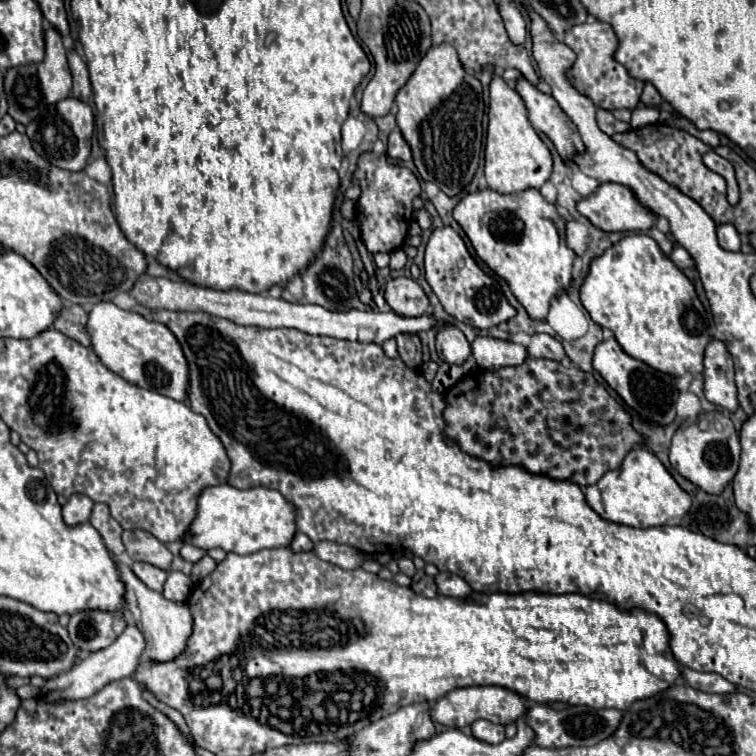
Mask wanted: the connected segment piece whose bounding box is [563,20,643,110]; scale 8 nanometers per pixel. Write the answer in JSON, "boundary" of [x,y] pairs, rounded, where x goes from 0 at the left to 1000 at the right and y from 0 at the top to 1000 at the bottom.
{"boundary":[[[792,26],[758,34],[747,42],[745,56],[761,66],[763,82],[755,90],[755,101],[761,103],[761,114],[766,122],[776,124],[792,143],[800,146],[816,146],[816,143],[832,143],[837,146],[845,138],[845,127],[851,122],[851,108],[832,101],[824,85],[813,79],[813,66],[819,61],[819,53],[806,32],[798,32]]]}

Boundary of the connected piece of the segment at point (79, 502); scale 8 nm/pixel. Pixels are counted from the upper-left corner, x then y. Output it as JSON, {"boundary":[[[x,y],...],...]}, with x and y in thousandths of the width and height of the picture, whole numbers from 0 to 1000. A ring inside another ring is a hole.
{"boundary":[[[107,653],[94,656],[83,669],[83,688],[91,696],[112,693],[118,690],[120,675],[123,675],[123,661],[118,661],[118,656],[107,656]]]}

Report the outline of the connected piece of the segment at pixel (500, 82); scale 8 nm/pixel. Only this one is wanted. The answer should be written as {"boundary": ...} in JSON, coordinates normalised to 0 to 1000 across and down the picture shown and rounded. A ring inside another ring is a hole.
{"boundary":[[[652,101],[649,106],[649,135],[644,153],[647,153],[642,188],[644,246],[663,257],[692,254],[697,249],[716,249],[716,243],[721,243],[729,233],[729,201],[702,167],[689,127],[679,116],[673,116],[668,106],[660,101]]]}

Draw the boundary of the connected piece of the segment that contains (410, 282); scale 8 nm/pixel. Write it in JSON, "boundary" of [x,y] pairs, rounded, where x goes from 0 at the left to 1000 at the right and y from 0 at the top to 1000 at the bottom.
{"boundary":[[[520,368],[509,378],[509,399],[528,418],[546,421],[567,413],[567,394],[546,368]]]}

